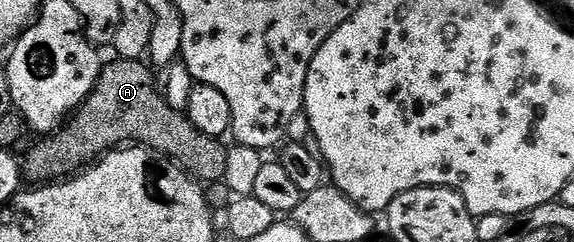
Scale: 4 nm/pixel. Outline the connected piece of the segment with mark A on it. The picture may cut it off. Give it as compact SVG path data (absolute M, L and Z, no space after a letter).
M114 59L114 62L103 64L102 73L94 84L94 90L86 96L85 101L74 110L72 116L63 124L62 128L43 136L23 155L21 160L22 176L25 182L40 186L49 185L55 181L75 176L86 166L94 164L103 153L117 149L123 143L134 142L163 157L178 162L195 181L221 182L225 175L228 162L227 146L212 135L204 135L204 131L196 131L193 123L186 118L185 112L173 110L166 102L165 96L160 92L160 85L154 82L155 70L145 60L123 61Z

